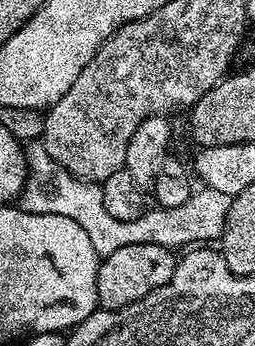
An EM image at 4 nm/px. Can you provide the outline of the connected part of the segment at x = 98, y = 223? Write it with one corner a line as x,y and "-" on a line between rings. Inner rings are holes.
36,144
25,149
25,186
21,189
19,208
35,215
67,215
67,219
75,219
75,223
87,231
98,258
111,255
111,251
119,251
119,247
131,247
131,243
155,243
172,249
213,243
220,240
225,230
233,198
223,191
205,186
194,190
187,202
179,207
156,206
131,221
115,219
115,215
103,207
103,191
98,182
71,175
71,171
47,155
44,144

